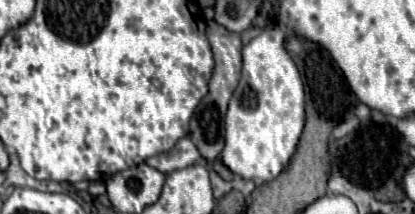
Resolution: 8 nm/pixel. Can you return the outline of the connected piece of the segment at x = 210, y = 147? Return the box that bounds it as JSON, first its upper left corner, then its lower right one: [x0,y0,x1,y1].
[190,22,242,160]

